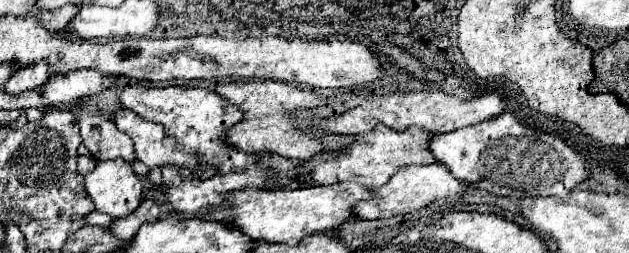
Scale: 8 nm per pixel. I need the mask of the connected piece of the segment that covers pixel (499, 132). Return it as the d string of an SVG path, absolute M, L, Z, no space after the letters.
M510 112L468 128L432 138L432 154L446 164L458 180L466 180L480 190L508 196L564 196L590 178L582 154L564 144L564 140L522 126Z

